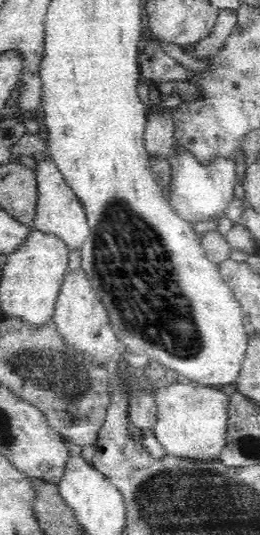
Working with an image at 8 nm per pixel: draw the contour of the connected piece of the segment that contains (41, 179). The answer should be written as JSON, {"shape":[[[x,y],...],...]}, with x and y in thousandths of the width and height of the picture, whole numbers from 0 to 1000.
{"shape":[[[196,292],[138,303],[142,312],[135,312],[131,321],[138,327],[142,391],[127,428],[223,439],[254,452],[269,469],[300,469],[312,465],[319,450],[346,437],[342,415],[319,378],[281,359],[273,348],[258,344],[246,327],[231,321]]]}

